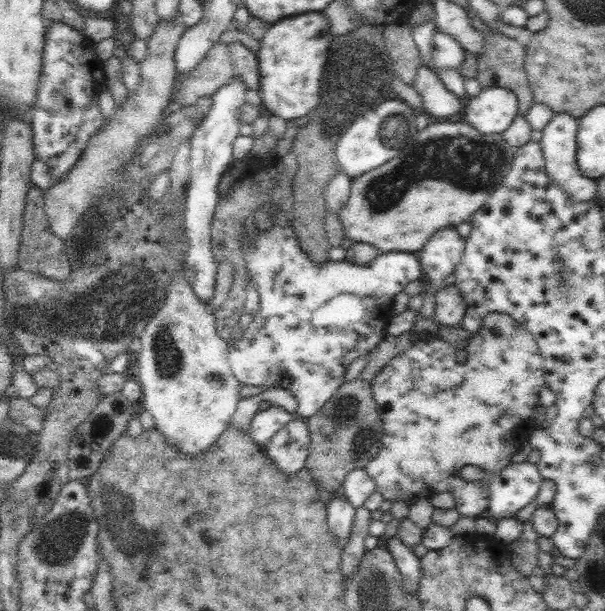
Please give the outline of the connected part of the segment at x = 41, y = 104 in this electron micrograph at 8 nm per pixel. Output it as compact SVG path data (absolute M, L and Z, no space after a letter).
M47 21L47 27L40 87L30 110L29 123L34 154L49 167L55 182L73 169L87 148L88 138L101 131L107 118L97 104L105 85L99 76L102 62L95 53L95 43L64 22Z

